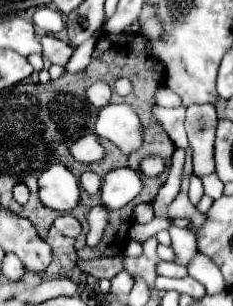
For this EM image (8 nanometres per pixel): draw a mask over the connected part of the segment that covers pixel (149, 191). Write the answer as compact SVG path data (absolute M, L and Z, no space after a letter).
M167 171L163 173L163 175L159 175L159 177L143 177L143 183L145 183L145 187L143 187L143 191L141 191L141 195L139 195L139 203L145 203L145 201L153 201L155 199L155 195L157 195L157 189L165 183L165 179L167 179Z

